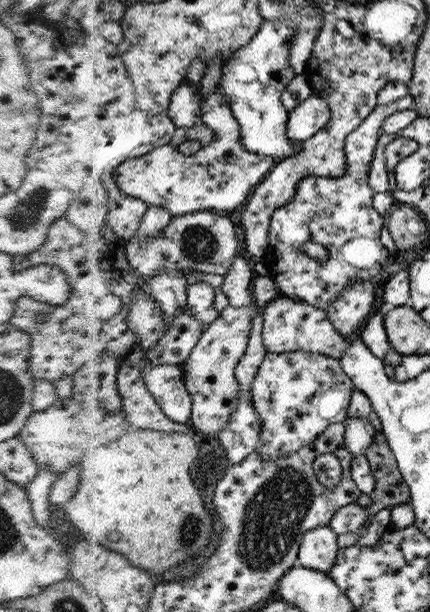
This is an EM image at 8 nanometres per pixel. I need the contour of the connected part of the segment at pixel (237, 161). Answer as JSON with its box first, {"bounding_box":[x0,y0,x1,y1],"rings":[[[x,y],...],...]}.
{"bounding_box":[111,92,281,217],"rings":[[[218,92],[214,94],[208,99],[203,111],[204,122],[216,131],[218,137],[212,143],[204,146],[196,155],[190,155],[190,157],[180,152],[171,143],[168,143],[158,147],[158,149],[153,149],[150,153],[144,153],[138,158],[130,159],[122,165],[116,166],[111,175],[116,177],[118,185],[124,194],[144,199],[151,207],[164,206],[172,212],[173,217],[188,215],[195,211],[234,211],[234,209],[242,207],[246,201],[251,199],[255,190],[272,173],[272,170],[281,159],[250,153],[246,150],[240,137],[240,132],[242,131],[240,121],[236,119],[233,107],[228,103],[226,95]]]}

